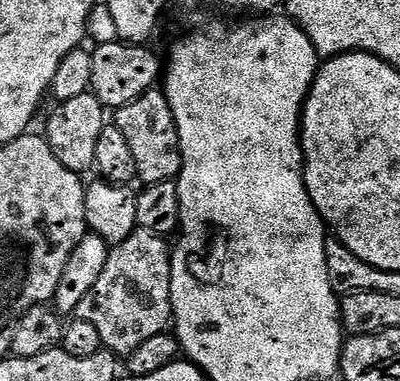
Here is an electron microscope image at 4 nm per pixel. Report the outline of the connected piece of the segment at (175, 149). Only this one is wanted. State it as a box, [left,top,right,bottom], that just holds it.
[115,88,181,186]

